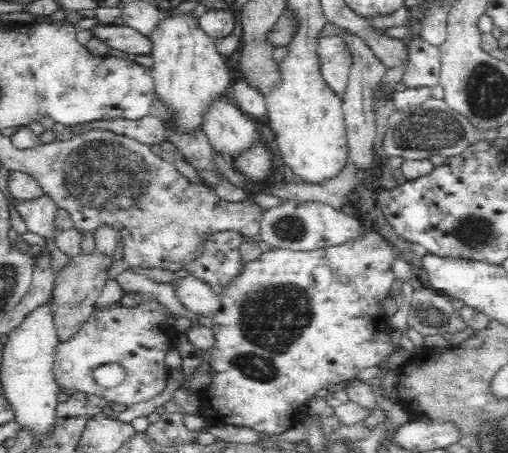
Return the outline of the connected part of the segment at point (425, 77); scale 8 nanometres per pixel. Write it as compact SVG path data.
M421 36L408 42L408 62L404 68L401 87L433 88L439 83L440 47L427 43Z

